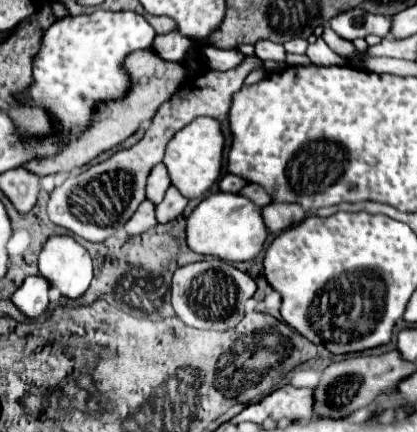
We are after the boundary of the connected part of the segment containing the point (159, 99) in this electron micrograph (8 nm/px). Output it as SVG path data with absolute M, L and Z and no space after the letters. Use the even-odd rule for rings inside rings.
M151 47L139 49L127 57L127 73L131 75L131 91L127 97L107 103L107 105L99 105L91 129L83 137L79 137L77 141L67 145L63 149L63 153L59 153L57 157L41 159L41 161L31 161L25 167L43 177L43 175L51 175L51 173L71 173L77 167L93 161L99 153L123 143L139 127L147 127L147 123L155 117L159 105L163 105L165 101L169 101L173 97L173 93L177 93L177 89L181 87L181 83L185 81L185 75L187 75L185 67L179 61L165 61Z

